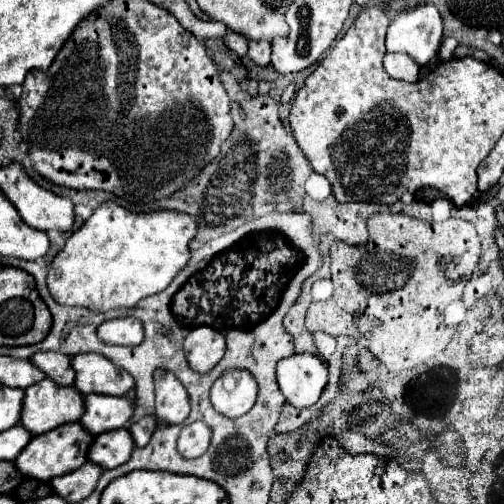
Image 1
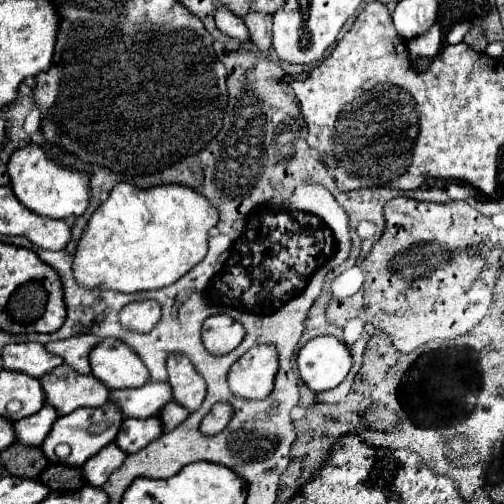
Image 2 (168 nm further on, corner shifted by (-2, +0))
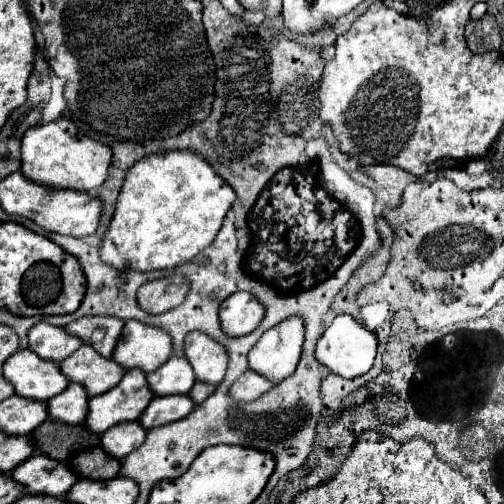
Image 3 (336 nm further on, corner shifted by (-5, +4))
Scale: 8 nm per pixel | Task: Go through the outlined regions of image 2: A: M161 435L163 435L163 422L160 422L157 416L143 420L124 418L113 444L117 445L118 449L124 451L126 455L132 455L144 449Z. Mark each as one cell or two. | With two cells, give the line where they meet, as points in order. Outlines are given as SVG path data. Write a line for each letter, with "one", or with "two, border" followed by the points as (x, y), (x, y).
A: one

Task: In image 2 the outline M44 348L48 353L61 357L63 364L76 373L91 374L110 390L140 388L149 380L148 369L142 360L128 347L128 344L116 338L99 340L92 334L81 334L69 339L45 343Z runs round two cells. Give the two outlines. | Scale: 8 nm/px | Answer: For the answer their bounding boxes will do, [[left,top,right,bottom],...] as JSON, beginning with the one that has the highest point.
[[44,334,99,375],[89,338,149,390]]

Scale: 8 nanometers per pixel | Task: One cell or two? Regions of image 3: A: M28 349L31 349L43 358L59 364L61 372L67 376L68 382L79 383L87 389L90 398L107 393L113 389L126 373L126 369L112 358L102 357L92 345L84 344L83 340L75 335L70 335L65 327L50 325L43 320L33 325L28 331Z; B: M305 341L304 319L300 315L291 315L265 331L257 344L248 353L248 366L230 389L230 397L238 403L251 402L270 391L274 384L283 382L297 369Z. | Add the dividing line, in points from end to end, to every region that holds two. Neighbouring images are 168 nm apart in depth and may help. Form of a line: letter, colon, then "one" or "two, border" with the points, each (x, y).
A: two, border (84, 344), (81, 344), (60, 364)
B: two, border (247, 367), (263, 374), (273, 384)

